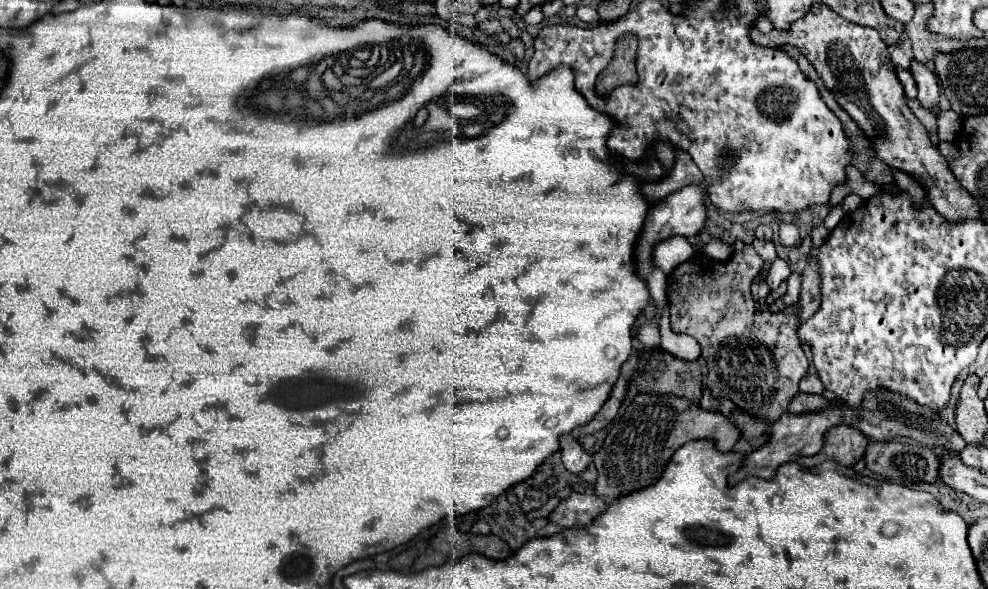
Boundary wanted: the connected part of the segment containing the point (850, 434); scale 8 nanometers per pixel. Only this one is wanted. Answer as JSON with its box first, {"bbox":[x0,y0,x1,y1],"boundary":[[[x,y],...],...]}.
{"bbox":[808,426,868,468],"boundary":[[[834,426],[824,436],[824,448],[816,456],[808,456],[808,468],[814,468],[826,460],[834,460],[842,466],[854,466],[866,452],[868,438],[854,426]]]}

